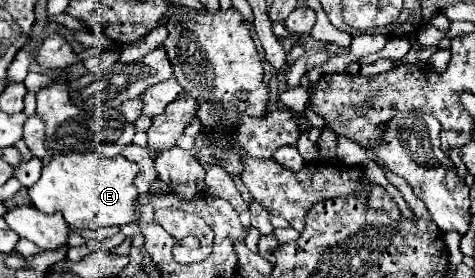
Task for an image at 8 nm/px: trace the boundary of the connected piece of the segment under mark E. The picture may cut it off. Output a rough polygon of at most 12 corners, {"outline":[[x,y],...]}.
{"outline":[[60,153],[28,187],[70,227],[134,223],[138,165]]}

